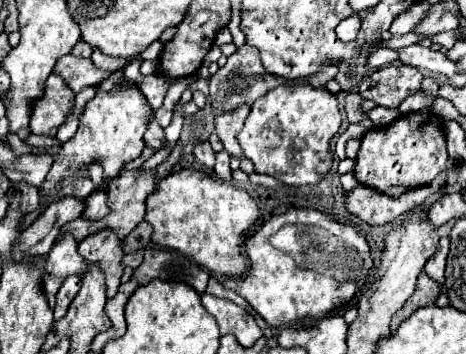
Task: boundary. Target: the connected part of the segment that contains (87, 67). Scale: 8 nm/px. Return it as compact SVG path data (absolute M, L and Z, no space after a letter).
M63 55L57 63L53 73L61 75L61 79L69 85L69 89L73 93L79 93L83 89L83 83L99 83L101 79L105 79L109 73L101 71L93 65L91 59L81 59L75 55Z

